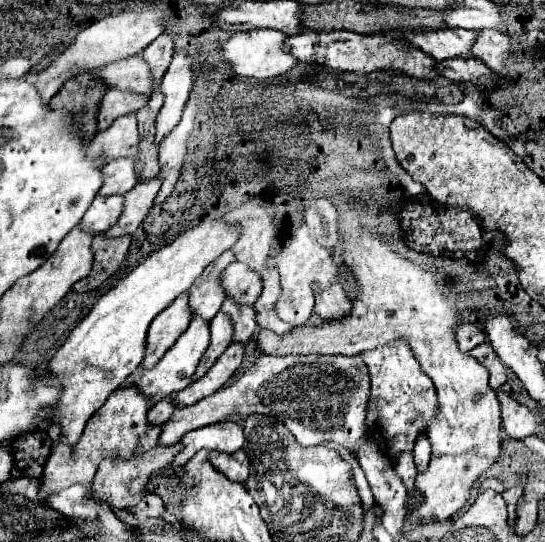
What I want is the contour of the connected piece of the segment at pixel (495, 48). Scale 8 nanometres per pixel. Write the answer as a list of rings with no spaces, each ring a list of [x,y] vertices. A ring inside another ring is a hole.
[[[482,29],[476,33],[476,41],[472,45],[472,55],[482,59],[490,69],[496,73],[508,75],[508,69],[504,67],[504,59],[508,59],[508,37],[498,31]]]

